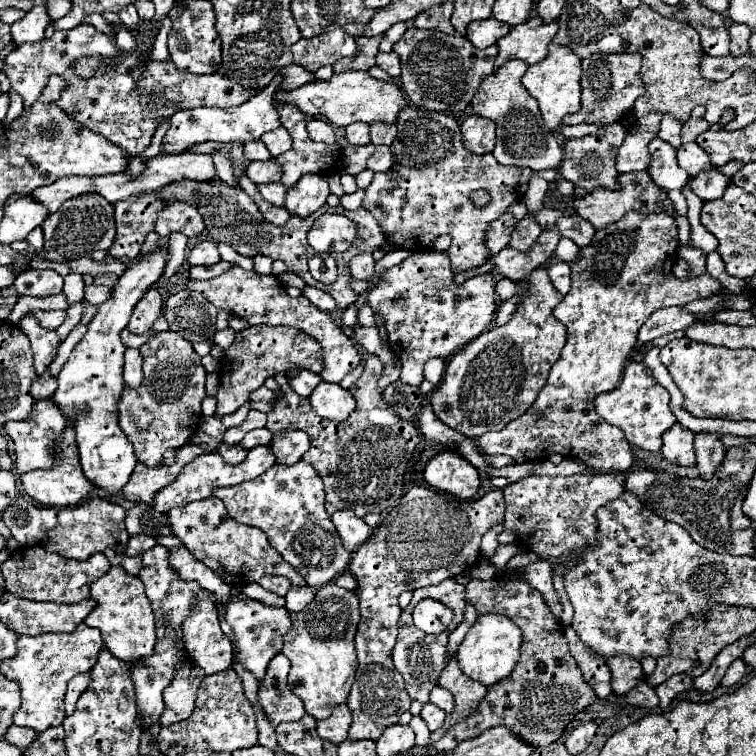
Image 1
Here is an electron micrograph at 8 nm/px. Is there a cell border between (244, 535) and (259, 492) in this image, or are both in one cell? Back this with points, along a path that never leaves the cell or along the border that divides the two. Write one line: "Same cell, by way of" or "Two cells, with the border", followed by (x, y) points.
Two cells, with the border (214, 495), (225, 505), (231, 518), (234, 518), (241, 524), (256, 526), (263, 530), (269, 544), (291, 564)

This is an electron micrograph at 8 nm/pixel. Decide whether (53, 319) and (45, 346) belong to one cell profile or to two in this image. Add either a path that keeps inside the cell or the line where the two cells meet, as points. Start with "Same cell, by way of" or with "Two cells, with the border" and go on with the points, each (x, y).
Two cells, with the border (33, 313), (39, 319), (41, 326), (44, 326), (46, 329), (49, 330), (56, 330)

